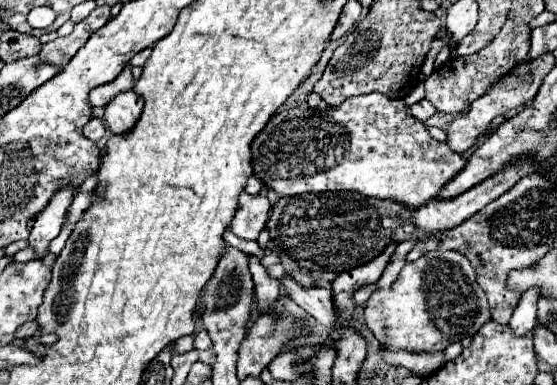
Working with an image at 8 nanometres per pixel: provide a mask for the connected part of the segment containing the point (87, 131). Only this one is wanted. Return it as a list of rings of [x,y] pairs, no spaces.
[[[92,117],[86,125],[84,125],[84,135],[88,139],[92,139],[94,143],[98,143],[104,135],[106,135],[106,127],[104,127],[104,121],[98,119],[98,117]]]

